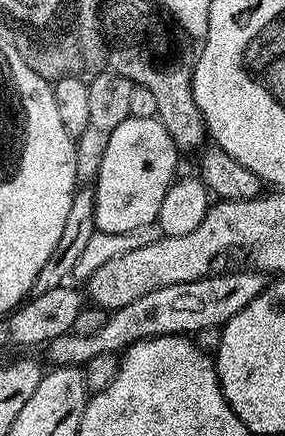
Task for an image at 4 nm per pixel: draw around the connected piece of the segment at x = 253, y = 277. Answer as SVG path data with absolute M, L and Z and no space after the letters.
M258 270L246 271L220 271L218 274L193 282L161 286L161 290L144 294L141 298L137 298L137 302L129 302L129 306L114 309L108 315L105 326L97 330L97 334L88 336L68 334L61 338L53 338L45 348L48 360L46 363L57 368L77 368L87 364L89 358L97 358L97 354L110 352L119 354L131 344L154 336L182 336L197 334L206 328L219 328L226 324L229 318L233 318L233 314L237 314L245 305L253 302L253 298L263 293L264 273Z

